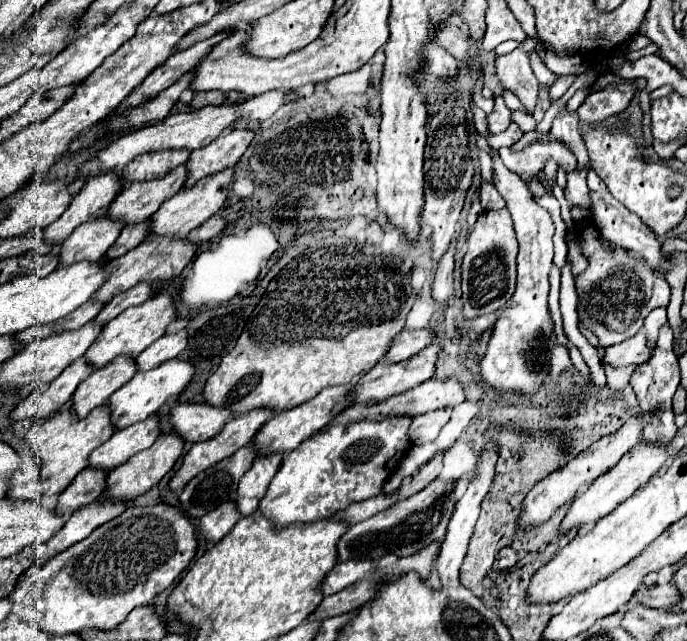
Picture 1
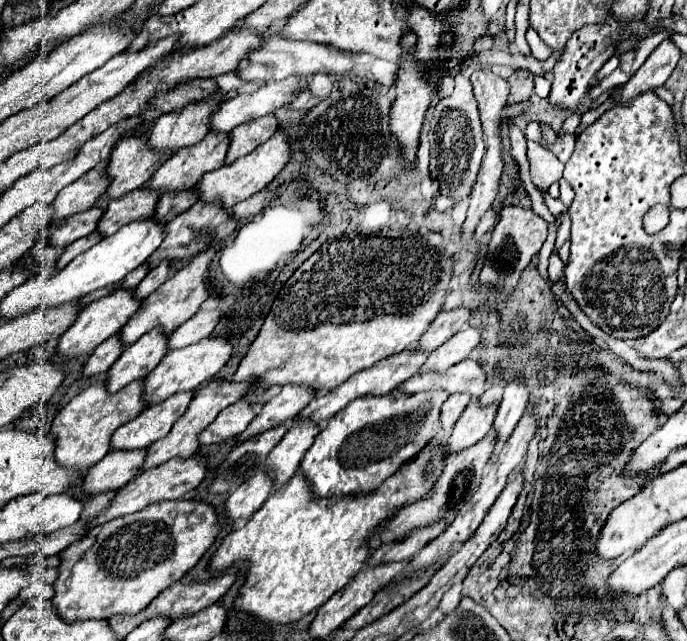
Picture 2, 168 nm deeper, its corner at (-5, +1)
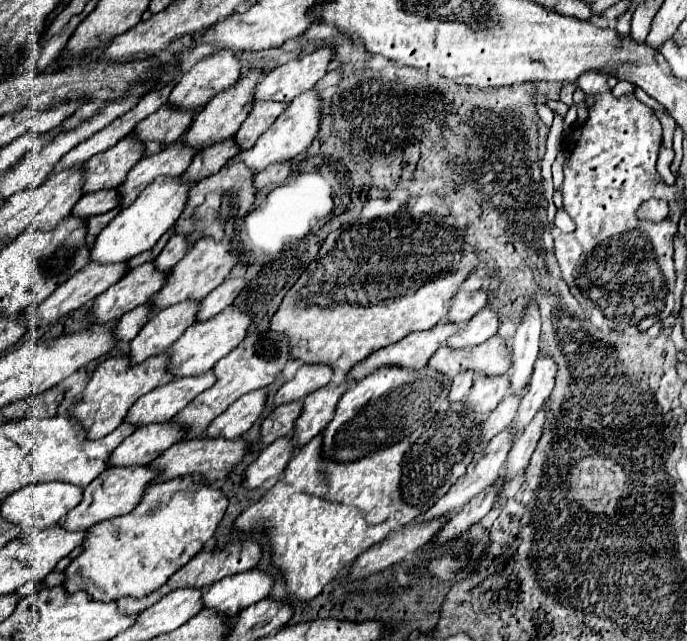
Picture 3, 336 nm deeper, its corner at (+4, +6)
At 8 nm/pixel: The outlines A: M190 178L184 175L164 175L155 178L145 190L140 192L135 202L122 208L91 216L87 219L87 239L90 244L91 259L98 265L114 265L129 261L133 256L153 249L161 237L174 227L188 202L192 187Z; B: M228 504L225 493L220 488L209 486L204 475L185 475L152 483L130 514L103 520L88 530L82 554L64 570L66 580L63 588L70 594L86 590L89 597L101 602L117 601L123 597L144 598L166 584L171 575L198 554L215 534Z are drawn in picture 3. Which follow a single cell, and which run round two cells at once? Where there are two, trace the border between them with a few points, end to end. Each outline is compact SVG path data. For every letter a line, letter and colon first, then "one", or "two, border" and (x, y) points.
A: two, border (122, 208), (105, 226), (90, 244)
B: one

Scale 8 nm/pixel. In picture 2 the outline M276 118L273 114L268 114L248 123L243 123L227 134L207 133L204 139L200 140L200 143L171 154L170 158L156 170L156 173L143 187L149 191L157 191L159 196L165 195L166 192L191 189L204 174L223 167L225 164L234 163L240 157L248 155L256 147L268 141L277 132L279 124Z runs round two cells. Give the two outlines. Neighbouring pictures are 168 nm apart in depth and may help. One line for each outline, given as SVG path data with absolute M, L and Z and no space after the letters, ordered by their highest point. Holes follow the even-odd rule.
M273 114L264 115L259 119L243 123L227 133L229 147L225 164L234 163L240 157L248 155L256 147L268 141L277 132L279 124L276 118Z
M207 133L200 143L180 149L177 153L171 154L170 158L156 170L146 185L146 190L157 191L159 196L165 195L166 192L180 192L185 189L191 189L198 183L201 176L214 171L225 165L225 157L229 147L229 138L227 134Z

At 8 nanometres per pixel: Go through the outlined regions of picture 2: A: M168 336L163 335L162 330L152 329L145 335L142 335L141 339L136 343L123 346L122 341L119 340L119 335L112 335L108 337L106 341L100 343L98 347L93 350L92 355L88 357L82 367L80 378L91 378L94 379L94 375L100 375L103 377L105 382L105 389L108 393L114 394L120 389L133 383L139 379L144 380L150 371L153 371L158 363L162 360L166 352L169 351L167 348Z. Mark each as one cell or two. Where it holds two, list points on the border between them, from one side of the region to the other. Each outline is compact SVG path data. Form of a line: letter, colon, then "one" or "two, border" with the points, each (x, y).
A: two, border (123, 346), (119, 357), (103, 375)

